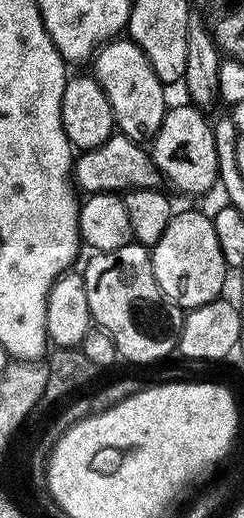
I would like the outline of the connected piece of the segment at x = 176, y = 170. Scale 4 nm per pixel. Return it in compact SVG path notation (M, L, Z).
M184 103L166 108L165 118L159 127L159 131L153 136L151 142L151 156L166 182L170 181L177 189L190 189L193 193L205 193L212 185L218 184L217 155L215 139L213 138L213 126L210 118L205 118L202 110L192 103Z

